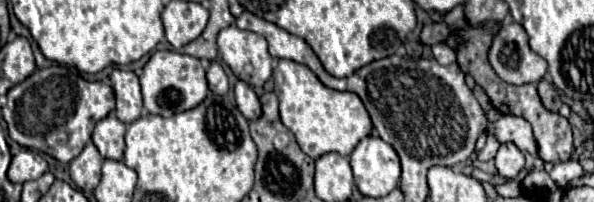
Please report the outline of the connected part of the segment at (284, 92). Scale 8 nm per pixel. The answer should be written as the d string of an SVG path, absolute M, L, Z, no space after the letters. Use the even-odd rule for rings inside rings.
M278 60L272 78L274 94L280 100L282 124L294 132L296 142L306 156L314 160L326 152L348 156L354 146L372 132L372 122L362 100L352 92L338 92L324 86L308 66L294 60Z

